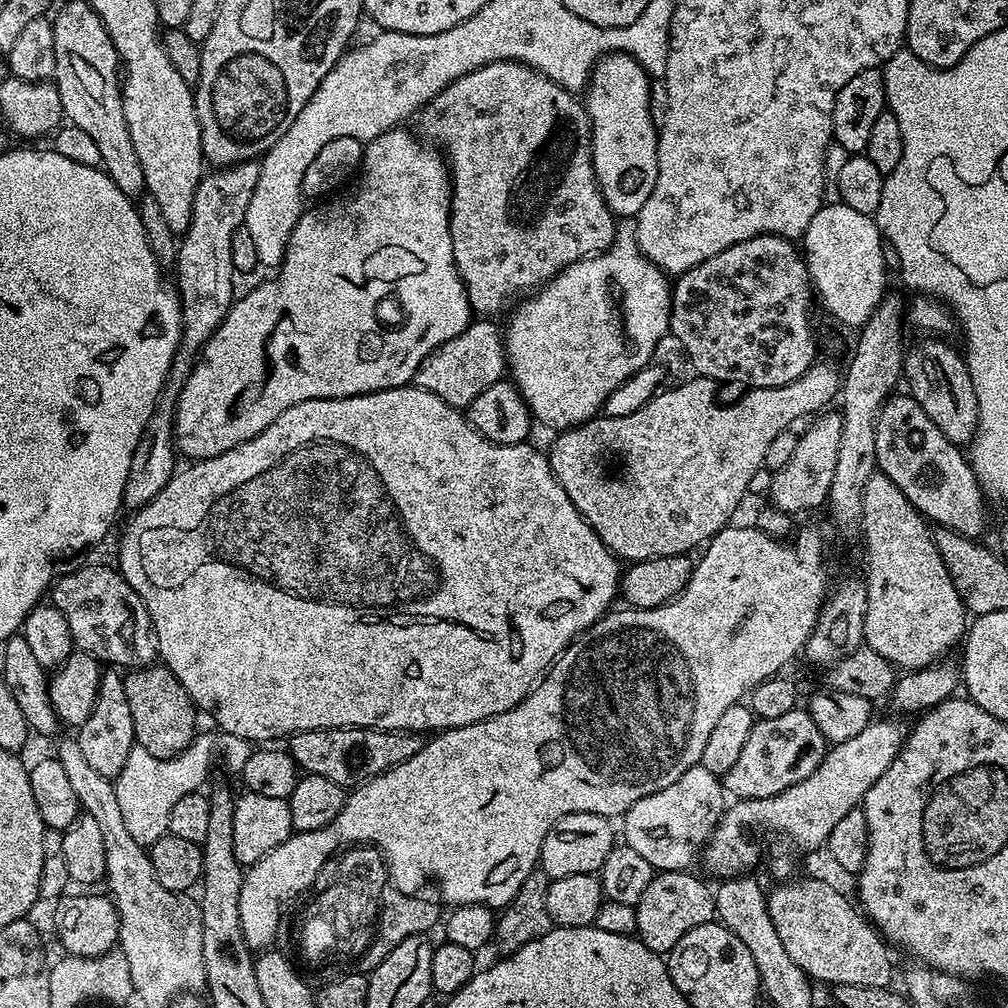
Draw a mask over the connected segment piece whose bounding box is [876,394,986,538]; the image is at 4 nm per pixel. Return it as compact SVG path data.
M893 394L884 403L880 410L880 417L876 419L876 466L884 473L902 494L911 502L920 515L927 518L933 525L941 528L949 528L963 536L980 538L984 532L984 500L985 493L974 474L972 465L967 455L960 454L961 449L930 422L930 414L918 406L918 402L911 394Z

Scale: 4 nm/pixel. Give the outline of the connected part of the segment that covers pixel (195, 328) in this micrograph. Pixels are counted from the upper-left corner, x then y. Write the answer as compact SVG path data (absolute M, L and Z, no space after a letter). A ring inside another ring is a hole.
M244 160L240 164L230 164L217 167L200 177L200 185L194 194L194 210L190 214L190 226L179 237L176 249L176 263L174 265L175 285L180 293L180 309L182 310L182 330L180 332L180 349L172 359L172 365L168 371L168 381L164 384L164 391L160 394L160 402L152 412L152 417L146 422L142 430L142 438L134 450L134 458L130 458L130 474L126 478L124 487L123 507L128 510L135 510L146 506L161 492L170 482L170 478L177 471L178 453L174 443L174 413L176 411L176 399L180 396L182 386L186 378L192 372L192 365L199 357L200 350L204 343L214 334L216 327L226 318L226 314L232 309L232 302L238 279L236 267L230 258L230 238L234 230L238 230L246 218L246 206L250 206L250 198L254 194L254 186L258 186L258 174L260 165L256 160Z

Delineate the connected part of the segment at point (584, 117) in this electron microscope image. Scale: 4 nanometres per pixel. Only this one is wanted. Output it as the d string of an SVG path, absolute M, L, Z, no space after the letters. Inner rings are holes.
M503 60L490 62L462 78L453 80L433 100L419 109L419 135L427 138L433 145L439 146L446 157L452 190L450 238L454 242L454 262L458 266L458 274L464 280L464 289L472 311L481 317L496 318L499 312L507 313L517 301L543 288L562 269L569 268L571 264L584 260L587 256L604 252L616 239L618 220L608 208L608 203L604 201L592 165L592 124L588 120L588 110L581 101L579 104L576 100L579 99L573 93L567 92L561 84L555 84L535 68L513 60Z

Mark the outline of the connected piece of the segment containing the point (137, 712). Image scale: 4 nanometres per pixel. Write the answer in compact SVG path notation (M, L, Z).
M140 666L129 672L132 673L124 676L124 689L126 702L130 706L130 718L134 722L136 744L154 758L174 758L186 750L198 735L196 705L190 694L186 694L182 682L178 682L178 678L174 678L174 674L166 667Z

